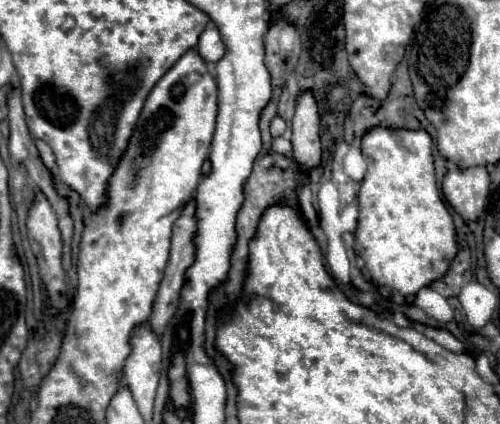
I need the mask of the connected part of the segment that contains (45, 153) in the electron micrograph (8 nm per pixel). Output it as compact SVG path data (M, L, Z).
M36 141L36 147L38 147L38 153L40 153L40 159L42 159L42 163L48 167L48 171L52 173L54 171L54 153L52 153L52 149L48 147L48 143L44 143L44 141Z

